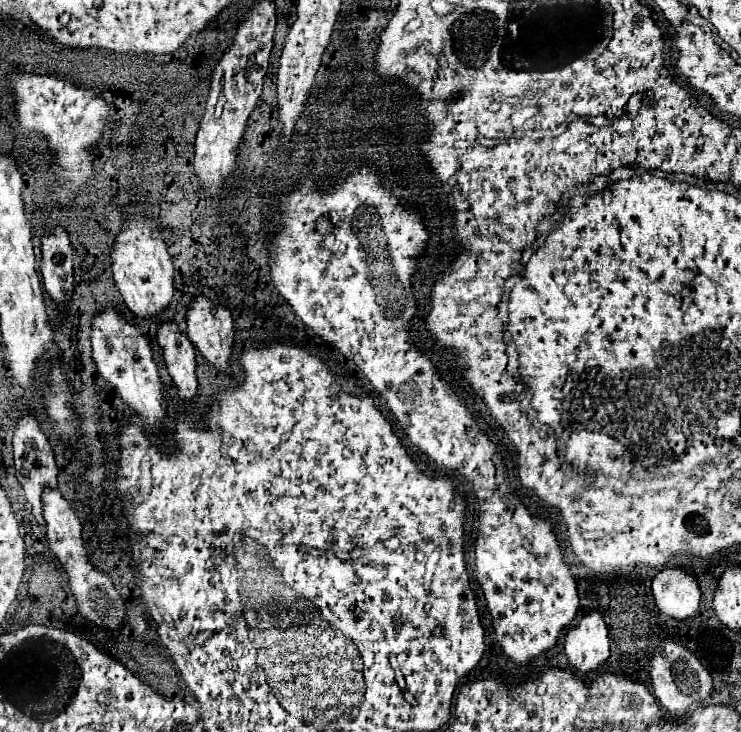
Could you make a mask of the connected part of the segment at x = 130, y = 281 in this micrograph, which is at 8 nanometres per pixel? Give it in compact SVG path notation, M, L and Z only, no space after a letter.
M132 216L130 222L124 226L124 230L118 234L112 252L112 272L126 308L136 318L158 316L172 304L174 266L170 262L160 232L148 220L140 220L138 216Z

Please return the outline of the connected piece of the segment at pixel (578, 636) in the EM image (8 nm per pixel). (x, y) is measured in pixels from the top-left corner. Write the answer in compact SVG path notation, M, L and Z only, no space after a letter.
M598 612L584 616L576 628L566 634L564 652L576 672L588 674L598 670L610 656L608 628Z

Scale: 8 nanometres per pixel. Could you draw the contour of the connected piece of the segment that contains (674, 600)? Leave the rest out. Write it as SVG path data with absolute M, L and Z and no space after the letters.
M676 564L664 566L652 580L654 604L660 614L674 622L694 618L700 604L700 588L694 576Z

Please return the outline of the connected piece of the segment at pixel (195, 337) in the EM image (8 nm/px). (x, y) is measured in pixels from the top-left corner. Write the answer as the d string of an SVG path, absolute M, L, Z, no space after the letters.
M200 296L188 310L188 338L218 372L230 374L234 346L234 320L230 312Z

